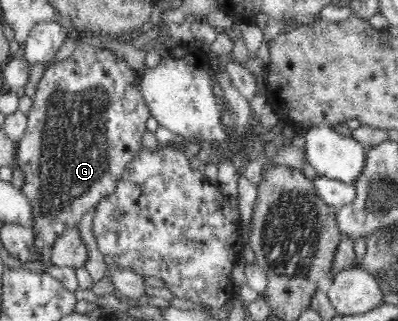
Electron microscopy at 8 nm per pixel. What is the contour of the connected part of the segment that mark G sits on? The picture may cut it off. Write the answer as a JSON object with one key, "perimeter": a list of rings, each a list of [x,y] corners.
{"perimeter":[[[82,36],[75,41],[77,46],[67,60],[44,70],[29,110],[25,134],[18,142],[18,166],[25,175],[22,194],[32,206],[33,244],[38,250],[53,244],[101,200],[111,197],[121,174],[142,145],[145,122],[150,116],[140,88],[135,86],[133,69],[111,52],[89,45]]]}

